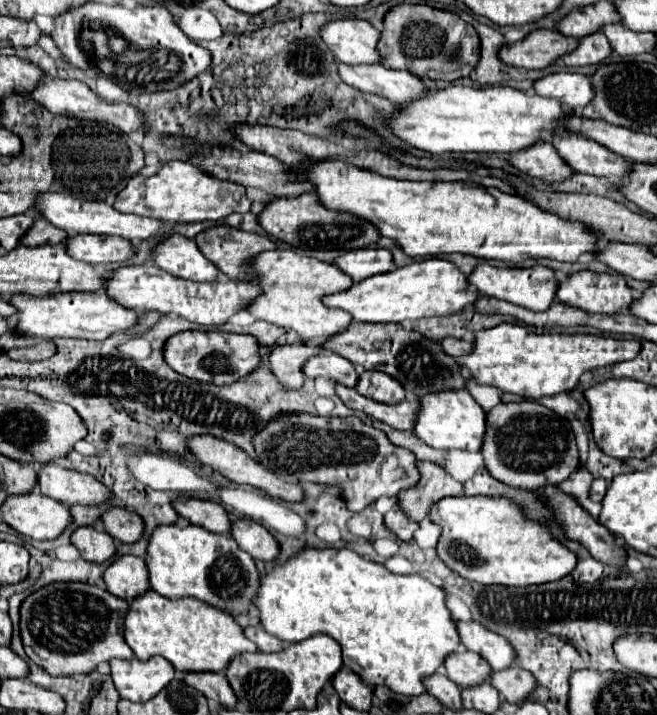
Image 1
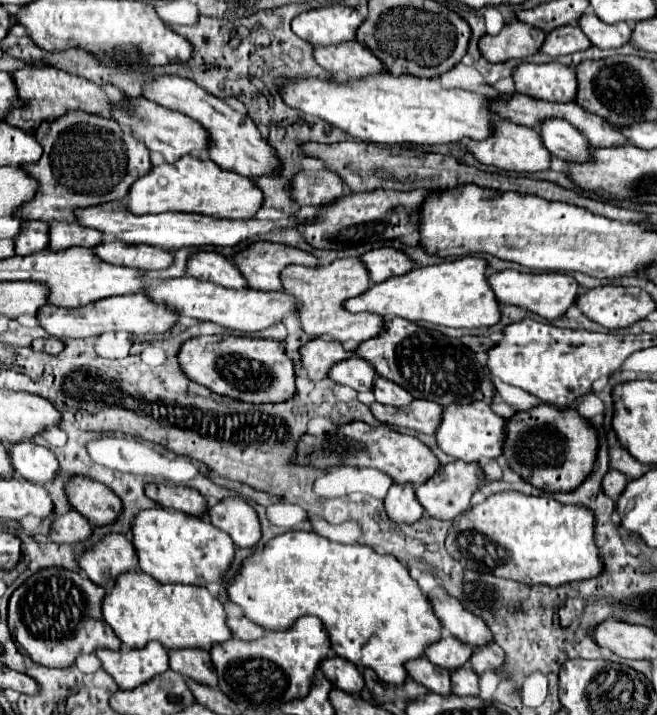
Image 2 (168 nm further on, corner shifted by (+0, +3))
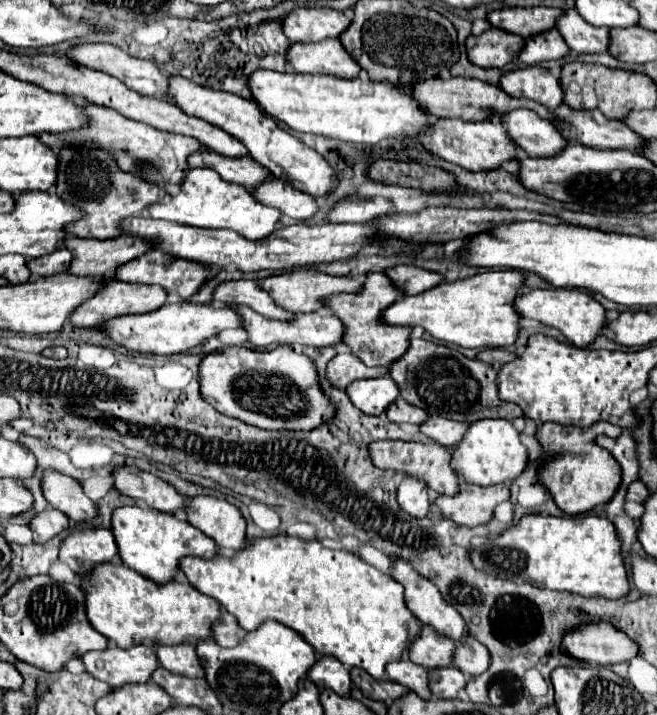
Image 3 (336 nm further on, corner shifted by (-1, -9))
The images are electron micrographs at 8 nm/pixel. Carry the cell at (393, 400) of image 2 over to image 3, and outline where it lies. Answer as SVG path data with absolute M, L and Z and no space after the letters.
M397 398L397 400L387 408L387 418L389 418L391 422L397 422L397 424L401 424L401 422L423 424L423 422L427 422L429 414L427 414L425 410L417 408L417 406L407 404L403 398Z

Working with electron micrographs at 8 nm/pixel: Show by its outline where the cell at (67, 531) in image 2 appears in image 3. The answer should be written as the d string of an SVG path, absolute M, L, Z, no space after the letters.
M47 508L43 512L37 512L31 518L29 526L33 530L33 540L39 542L39 544L43 544L49 538L53 538L55 534L63 532L69 526L69 518L63 512L55 510L55 508Z

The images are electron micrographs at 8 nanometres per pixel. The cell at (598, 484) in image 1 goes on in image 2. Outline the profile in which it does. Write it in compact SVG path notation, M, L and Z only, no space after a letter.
M610 470L606 476L604 476L604 480L602 480L602 492L606 492L606 496L610 496L610 498L618 498L618 494L622 492L622 488L624 488L624 478L626 476L622 476L622 472L616 472L616 470Z

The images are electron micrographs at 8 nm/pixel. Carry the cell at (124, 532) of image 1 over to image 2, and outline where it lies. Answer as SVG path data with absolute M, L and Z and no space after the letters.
M74 476L66 488L70 504L96 526L108 526L122 514L122 500L100 482Z

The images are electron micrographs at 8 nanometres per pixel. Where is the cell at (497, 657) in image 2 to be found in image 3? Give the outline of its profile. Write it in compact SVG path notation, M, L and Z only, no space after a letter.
M467 636L467 642L457 644L453 664L467 676L479 676L489 668L489 652L473 636Z

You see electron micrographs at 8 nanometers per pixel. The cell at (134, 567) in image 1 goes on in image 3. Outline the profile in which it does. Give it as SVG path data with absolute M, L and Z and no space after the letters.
M105 528L75 530L65 536L59 546L59 560L75 574L89 572L93 566L117 558L117 544L113 534Z

